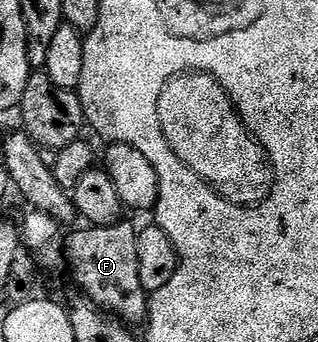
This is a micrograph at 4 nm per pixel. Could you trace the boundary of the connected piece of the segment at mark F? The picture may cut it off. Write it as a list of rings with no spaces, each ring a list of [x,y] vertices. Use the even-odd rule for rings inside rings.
[[[121,220],[112,226],[83,229],[66,238],[66,262],[68,258],[72,265],[72,278],[80,285],[79,293],[125,324],[143,323],[148,316],[150,294],[142,288],[142,280],[138,276],[137,227],[132,227],[128,220]]]

